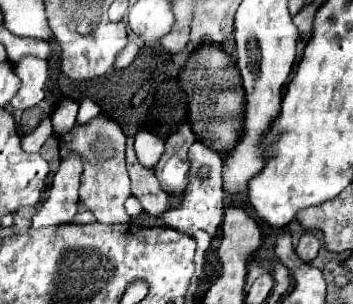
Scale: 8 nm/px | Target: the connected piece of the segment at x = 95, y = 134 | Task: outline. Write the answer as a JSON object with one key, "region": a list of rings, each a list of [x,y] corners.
{"region":[[[97,116],[83,126],[77,124],[61,140],[61,156],[65,156],[69,150],[75,150],[83,156],[85,170],[81,176],[79,200],[95,214],[97,222],[101,224],[117,224],[131,220],[131,216],[123,208],[123,202],[131,196],[129,176],[125,170],[125,144],[127,144],[127,136],[123,134],[121,126],[103,116]]]}

